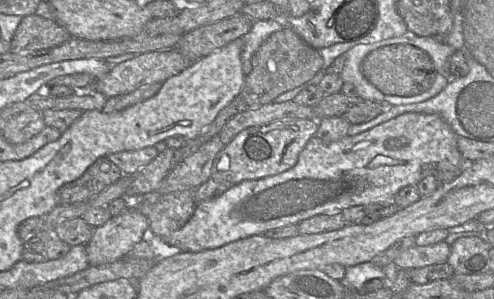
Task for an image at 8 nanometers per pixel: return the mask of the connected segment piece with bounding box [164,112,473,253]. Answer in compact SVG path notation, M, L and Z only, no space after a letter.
M417 112L404 113L387 122L377 125L370 130L353 136L347 135L336 142L326 143L315 135L309 140L303 151L300 153L298 161L294 167L274 176L268 176L258 180L242 181L234 186L229 187L228 190L216 198L197 203L195 211L187 223L177 231L173 232L169 237L164 239L164 242L169 246L169 248L167 248L168 251L175 250L175 253L176 251L199 252L203 250L219 248L230 242L247 238L252 235L261 235L274 228L298 224L305 219L319 214L341 212L342 210L359 205L393 201L396 194L402 188L411 185L415 186L426 176L435 175L437 177L437 173L441 170L463 171L469 168L473 164L473 161L464 158L460 153L457 147L458 137L459 136L455 133L451 126L439 114L425 114Z

